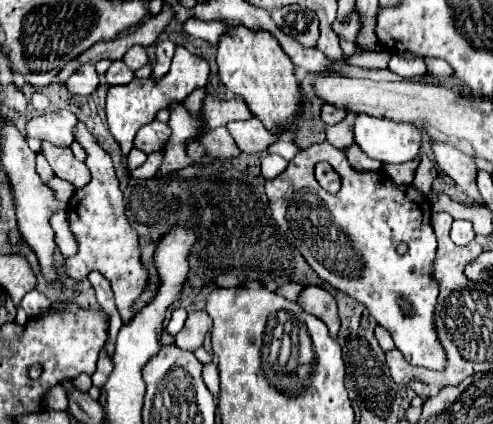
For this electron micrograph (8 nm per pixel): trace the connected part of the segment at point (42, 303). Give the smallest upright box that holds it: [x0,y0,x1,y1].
[20,290,52,317]

